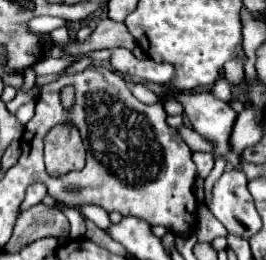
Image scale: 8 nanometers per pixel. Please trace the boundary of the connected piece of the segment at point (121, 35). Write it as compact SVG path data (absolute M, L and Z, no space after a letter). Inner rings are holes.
M104 18L98 22L98 26L94 28L94 32L90 34L88 40L84 40L82 44L78 44L76 40L70 40L70 44L64 46L66 54L70 54L70 56L82 54L82 52L92 52L92 50L102 50L102 48L134 50L134 38L124 28L124 24Z

